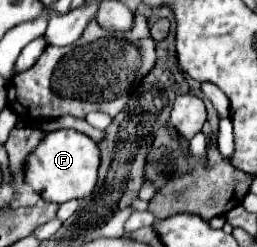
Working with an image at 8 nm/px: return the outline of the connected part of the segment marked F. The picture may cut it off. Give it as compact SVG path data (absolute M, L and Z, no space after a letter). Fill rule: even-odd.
M56 130L50 132L42 144L28 156L24 176L26 182L38 192L46 202L62 204L68 200L86 200L90 192L94 192L94 184L98 180L100 168L100 148L98 144L78 132L78 130Z

